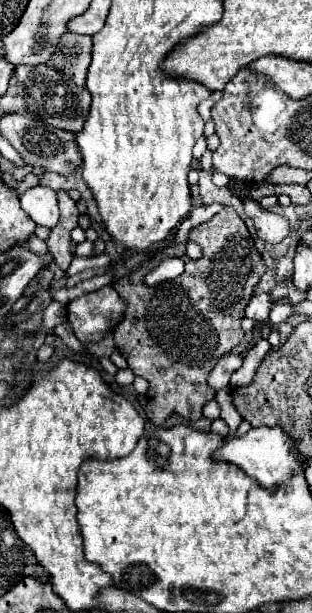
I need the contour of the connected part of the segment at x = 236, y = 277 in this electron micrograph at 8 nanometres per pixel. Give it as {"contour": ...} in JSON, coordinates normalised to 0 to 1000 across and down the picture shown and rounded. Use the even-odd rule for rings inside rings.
{"contour":[[[724,336],[712,346],[699,346],[667,362],[615,372],[603,382],[603,392],[635,395],[654,405],[654,418],[641,424],[609,424],[590,411],[596,401],[583,395],[545,398],[545,401],[519,405],[500,414],[500,421],[487,421],[474,431],[449,434],[436,444],[385,454],[365,463],[365,470],[385,476],[385,483],[410,493],[410,502],[397,509],[385,532],[365,535],[365,558],[372,558],[378,571],[391,574],[391,581],[404,584],[429,613],[455,613],[474,620],[481,630],[468,639],[474,656],[468,656],[462,672],[468,672],[468,682],[500,695],[526,692],[551,679],[551,672],[577,675],[615,688],[647,679],[647,662],[692,646],[686,636],[660,626],[660,613],[673,610],[673,604],[686,600],[686,594],[705,587],[712,577],[737,574],[756,561],[776,558],[782,538],[776,538],[769,525],[782,519],[782,502],[788,502],[795,489],[808,486],[814,467],[853,444],[846,424],[827,414],[827,408],[814,405],[814,392],[795,378],[788,365],[737,336]],[[513,418],[526,418],[526,421],[577,418],[596,431],[596,440],[558,460],[481,470],[462,463],[462,450],[513,424]]]}

